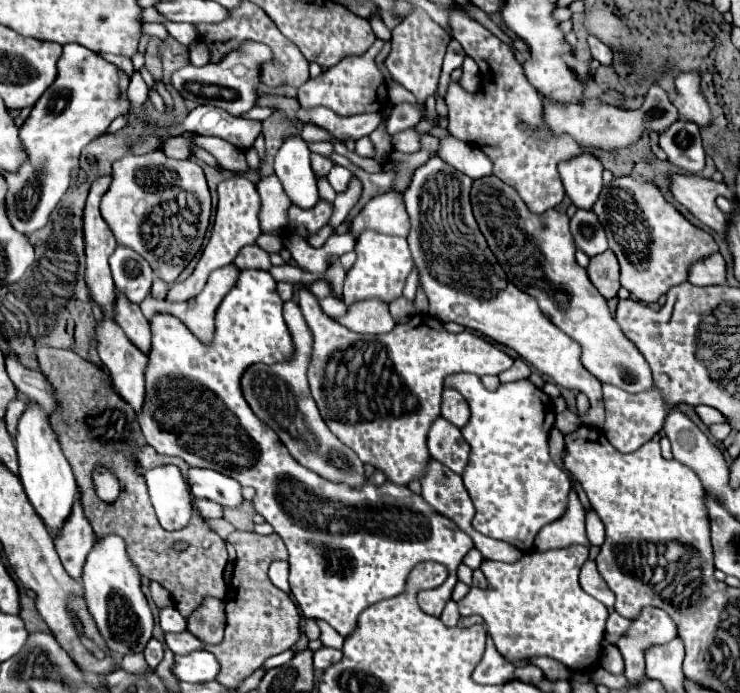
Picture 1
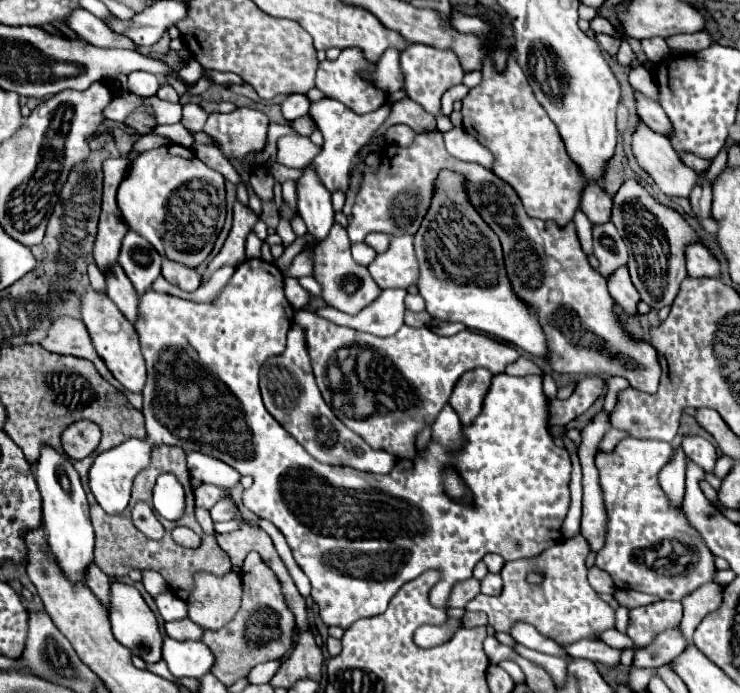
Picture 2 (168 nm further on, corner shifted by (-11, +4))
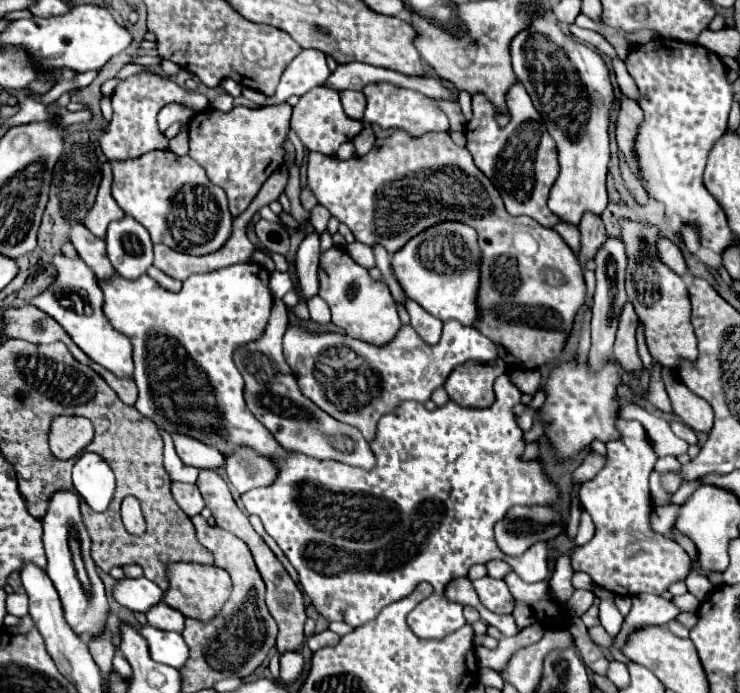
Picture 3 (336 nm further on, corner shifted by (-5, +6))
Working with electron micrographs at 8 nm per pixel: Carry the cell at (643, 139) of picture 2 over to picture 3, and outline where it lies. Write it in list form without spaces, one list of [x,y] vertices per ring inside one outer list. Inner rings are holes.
[[[624,93],[620,95],[620,111],[618,111],[618,119],[616,119],[616,141],[618,141],[618,147],[620,151],[624,153],[628,165],[634,169],[636,165],[636,159],[634,159],[634,153],[632,153],[632,143],[634,143],[634,135],[636,135],[636,129],[642,121],[642,109],[640,105],[632,99],[632,97],[626,97]]]

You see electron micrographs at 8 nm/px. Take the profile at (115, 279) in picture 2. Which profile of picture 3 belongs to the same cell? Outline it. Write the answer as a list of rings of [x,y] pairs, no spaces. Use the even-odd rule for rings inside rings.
[[[84,223],[74,225],[74,229],[70,229],[70,241],[76,247],[80,259],[94,271],[94,275],[98,279],[108,279],[114,269],[110,265],[110,261],[106,259],[106,245],[102,239],[94,237]]]

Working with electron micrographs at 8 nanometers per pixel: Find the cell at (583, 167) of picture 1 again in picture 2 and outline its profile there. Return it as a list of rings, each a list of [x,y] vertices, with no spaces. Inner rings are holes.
[[[588,183],[588,187],[584,187],[582,193],[580,209],[592,223],[606,223],[610,221],[612,197],[602,189],[600,183]]]

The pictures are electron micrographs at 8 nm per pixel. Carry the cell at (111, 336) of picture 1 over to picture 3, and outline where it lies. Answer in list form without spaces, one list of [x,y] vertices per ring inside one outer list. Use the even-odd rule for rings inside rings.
[[[66,255],[54,257],[54,267],[56,267],[54,285],[50,285],[50,289],[42,291],[42,295],[34,297],[34,301],[30,301],[30,305],[42,309],[54,321],[58,321],[62,325],[62,329],[66,329],[70,339],[92,361],[100,363],[102,367],[106,367],[108,371],[112,371],[118,377],[132,377],[132,371],[134,371],[132,345],[122,333],[118,333],[110,327],[110,321],[102,313],[104,295],[98,287],[94,273],[88,269],[88,265],[82,259],[78,259],[78,257],[70,259]]]

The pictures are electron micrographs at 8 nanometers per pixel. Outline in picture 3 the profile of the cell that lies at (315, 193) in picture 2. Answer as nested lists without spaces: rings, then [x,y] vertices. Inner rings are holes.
[[[310,233],[302,241],[296,253],[296,275],[298,275],[298,285],[304,301],[318,295],[318,257],[320,257],[318,235]]]

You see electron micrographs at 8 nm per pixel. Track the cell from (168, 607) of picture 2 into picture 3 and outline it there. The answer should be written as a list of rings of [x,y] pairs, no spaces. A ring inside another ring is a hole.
[[[124,577],[116,581],[112,597],[116,599],[116,603],[120,603],[130,611],[146,613],[152,605],[162,601],[162,589],[152,581],[148,581],[146,577],[138,577],[138,579]]]

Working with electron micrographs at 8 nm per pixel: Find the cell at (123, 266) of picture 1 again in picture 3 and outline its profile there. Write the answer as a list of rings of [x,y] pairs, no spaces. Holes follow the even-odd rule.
[[[128,215],[110,223],[106,235],[106,255],[122,277],[134,279],[144,275],[152,265],[152,241],[148,231]]]

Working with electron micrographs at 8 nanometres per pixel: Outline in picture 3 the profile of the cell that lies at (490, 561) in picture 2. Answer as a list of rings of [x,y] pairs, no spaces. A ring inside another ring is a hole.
[[[490,561],[486,567],[488,567],[488,575],[494,579],[504,579],[506,573],[512,571],[510,565],[506,565],[504,561]]]

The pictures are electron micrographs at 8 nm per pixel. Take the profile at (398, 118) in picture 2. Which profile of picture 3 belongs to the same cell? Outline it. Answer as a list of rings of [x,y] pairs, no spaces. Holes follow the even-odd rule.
[[[364,128],[354,139],[355,156],[362,157],[368,153],[375,143],[375,135],[372,128]]]

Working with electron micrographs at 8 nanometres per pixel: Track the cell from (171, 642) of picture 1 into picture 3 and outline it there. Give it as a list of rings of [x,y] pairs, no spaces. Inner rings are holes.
[[[158,603],[158,605],[154,605],[154,609],[148,609],[146,619],[148,619],[148,625],[152,625],[156,629],[178,631],[178,633],[184,629],[184,615],[170,609],[166,603]]]

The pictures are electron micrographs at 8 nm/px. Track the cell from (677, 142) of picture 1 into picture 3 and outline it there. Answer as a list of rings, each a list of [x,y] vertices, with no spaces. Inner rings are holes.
[[[618,57],[612,59],[612,71],[614,71],[616,83],[618,83],[618,87],[622,89],[622,93],[626,93],[626,95],[630,95],[630,97],[636,99],[636,97],[638,97],[636,83],[634,83],[634,79],[628,75],[628,71],[626,71],[626,67],[624,67],[624,63],[622,63],[622,59],[618,59]]]

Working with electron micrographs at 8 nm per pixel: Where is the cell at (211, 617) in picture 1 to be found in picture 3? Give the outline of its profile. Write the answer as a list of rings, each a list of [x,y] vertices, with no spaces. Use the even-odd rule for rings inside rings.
[[[174,563],[168,571],[168,589],[164,591],[164,603],[172,609],[180,611],[184,617],[192,617],[198,621],[210,621],[222,609],[226,599],[230,597],[232,581],[230,575],[216,567],[194,565],[194,563]]]

